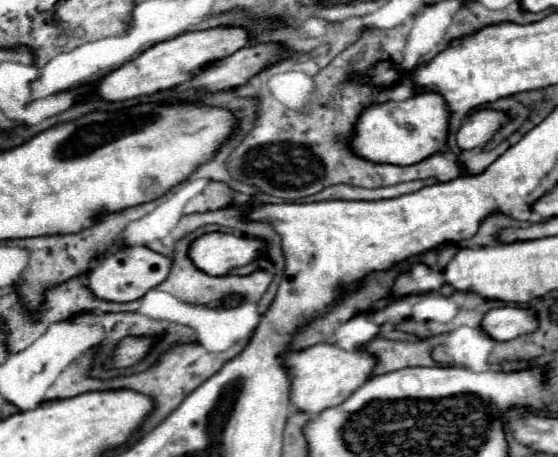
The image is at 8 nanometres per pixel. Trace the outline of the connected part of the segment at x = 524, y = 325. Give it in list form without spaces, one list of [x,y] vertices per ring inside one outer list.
[[[498,307],[486,313],[482,321],[484,331],[496,341],[510,341],[538,329],[538,317],[530,309]]]

